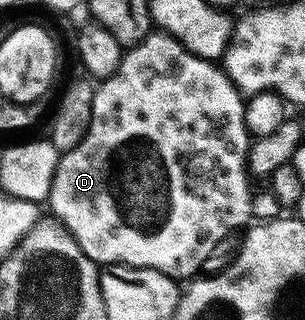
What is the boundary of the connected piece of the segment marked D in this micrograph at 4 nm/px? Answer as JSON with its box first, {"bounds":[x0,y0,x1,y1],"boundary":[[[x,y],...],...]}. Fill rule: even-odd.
{"bounds":[47,30,252,278],"boundary":[[[159,30],[153,31],[141,44],[127,49],[121,55],[120,66],[115,74],[107,77],[97,87],[92,107],[92,121],[82,142],[78,142],[78,146],[63,153],[56,167],[54,182],[47,199],[47,203],[52,204],[51,215],[64,224],[78,244],[82,246],[85,254],[91,260],[95,260],[97,265],[127,264],[129,268],[153,268],[155,272],[161,272],[173,278],[195,277],[199,273],[196,271],[211,258],[212,251],[223,242],[226,236],[231,234],[232,228],[242,227],[243,229],[252,220],[252,192],[250,187],[248,188],[250,177],[246,167],[250,137],[248,128],[244,125],[244,105],[245,101],[241,93],[233,87],[223,67],[203,60],[192,52],[187,52],[173,36],[165,36]],[[184,160],[192,160],[193,166],[201,168],[204,173],[194,173],[192,181],[188,177],[188,168],[184,165]],[[195,183],[204,183],[204,196],[196,189]]]}

